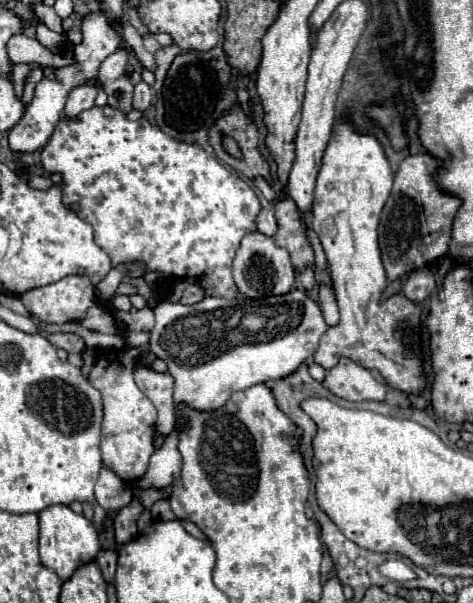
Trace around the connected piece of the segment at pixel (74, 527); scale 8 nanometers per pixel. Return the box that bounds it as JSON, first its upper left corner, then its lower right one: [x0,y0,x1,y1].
[39,505,99,579]

